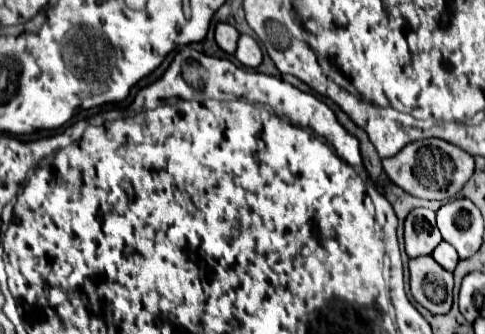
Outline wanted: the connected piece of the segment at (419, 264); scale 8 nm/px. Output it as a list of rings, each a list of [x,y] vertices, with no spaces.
[[[430,255],[410,259],[412,297],[432,313],[448,313],[452,307],[452,273],[442,269]]]

